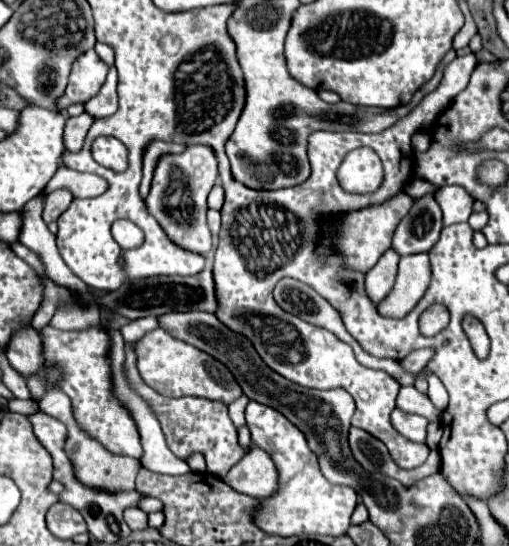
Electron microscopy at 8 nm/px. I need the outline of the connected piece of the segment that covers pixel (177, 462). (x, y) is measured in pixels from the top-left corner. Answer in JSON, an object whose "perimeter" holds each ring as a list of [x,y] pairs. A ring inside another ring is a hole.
{"perimeter":[[[110,329],[110,337],[112,337],[112,349],[110,349],[110,357],[112,357],[112,371],[114,371],[114,389],[116,389],[116,395],[120,397],[120,401],[128,407],[128,411],[132,415],[140,437],[142,437],[142,445],[144,445],[144,455],[142,455],[142,465],[154,473],[164,473],[164,475],[184,475],[190,471],[188,463],[184,459],[178,459],[166,445],[166,438],[162,431],[159,421],[157,420],[154,412],[144,400],[144,397],[140,397],[128,383],[128,377],[124,373],[124,361],[126,361],[126,353],[124,353],[124,337],[118,329]]]}

